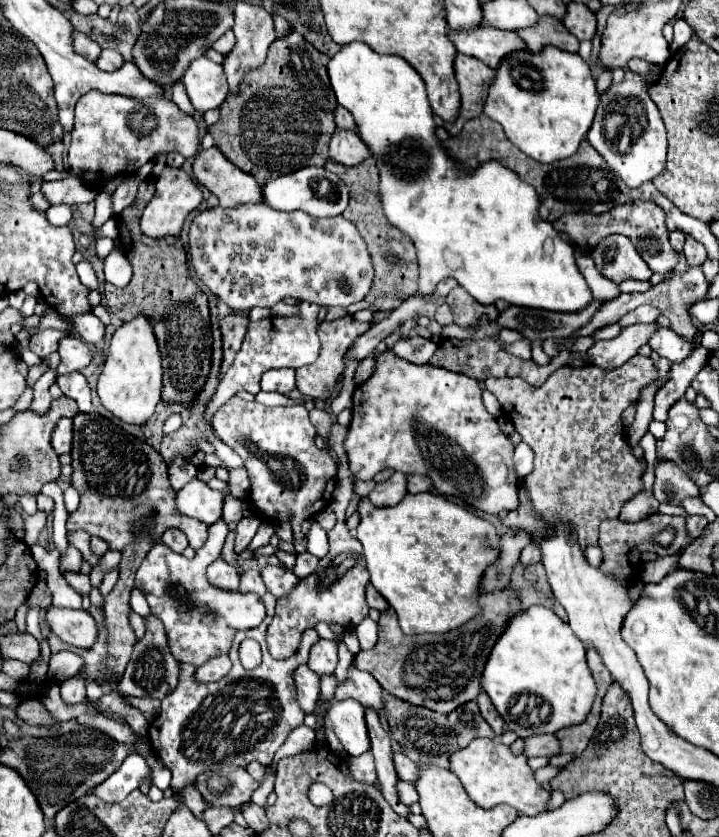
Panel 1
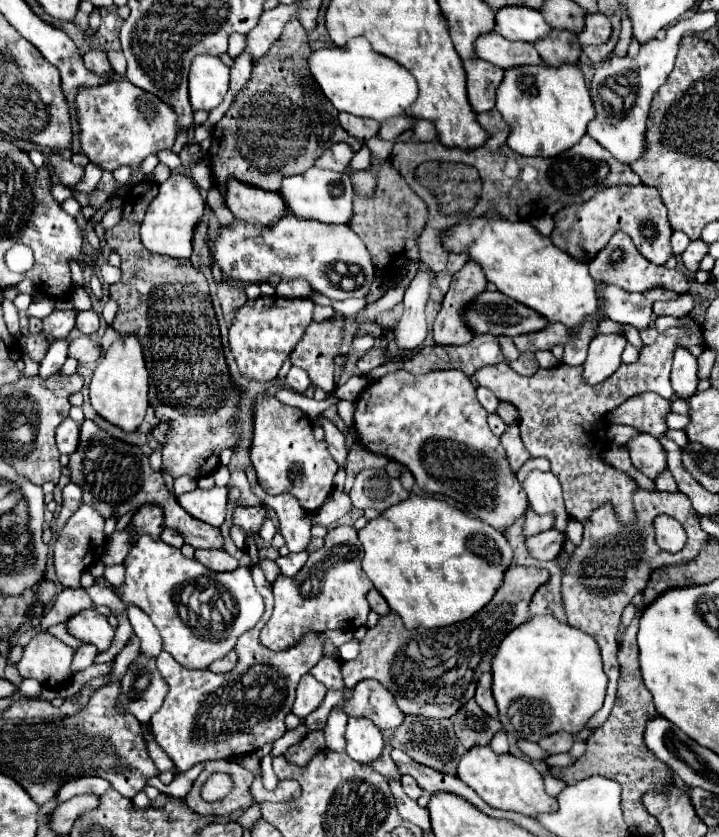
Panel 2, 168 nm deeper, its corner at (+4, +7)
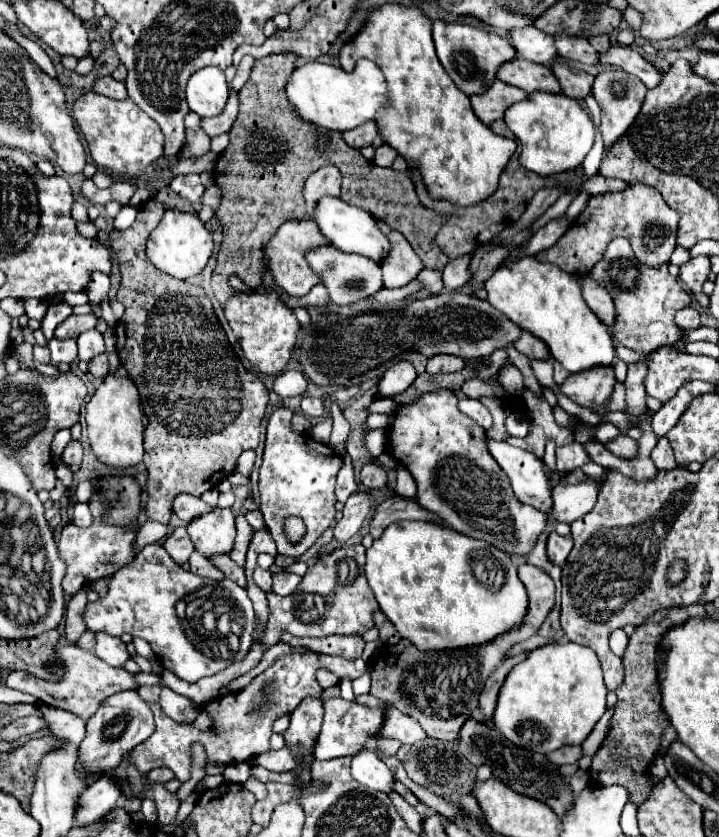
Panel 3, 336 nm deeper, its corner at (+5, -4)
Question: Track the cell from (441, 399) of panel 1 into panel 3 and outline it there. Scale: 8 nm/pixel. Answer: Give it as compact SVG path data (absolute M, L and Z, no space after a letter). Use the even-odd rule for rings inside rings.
M435 391L403 407L389 427L387 451L415 477L421 507L435 511L451 529L467 537L487 541L509 555L527 555L545 531L549 517L515 499L507 475L487 453L485 431L459 413L457 403L451 391Z

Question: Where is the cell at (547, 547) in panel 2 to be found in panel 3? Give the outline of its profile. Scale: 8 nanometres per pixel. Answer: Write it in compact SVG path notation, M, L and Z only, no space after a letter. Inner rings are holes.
M555 531L549 535L549 541L547 541L547 555L549 559L555 563L555 565L563 565L569 551L573 549L573 537L563 537L563 535L557 535Z

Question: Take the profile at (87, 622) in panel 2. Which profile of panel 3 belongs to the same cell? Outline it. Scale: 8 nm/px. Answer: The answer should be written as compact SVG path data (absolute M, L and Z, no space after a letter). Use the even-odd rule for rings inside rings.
M95 633L97 645L95 645L95 655L103 659L105 663L113 667L123 667L125 661L129 659L127 647L119 637L111 637L107 633Z

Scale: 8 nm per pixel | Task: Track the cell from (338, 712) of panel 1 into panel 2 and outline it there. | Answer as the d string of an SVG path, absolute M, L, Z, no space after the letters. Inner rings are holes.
M348 718L346 726L346 754L360 762L368 764L380 756L384 748L384 740L380 730L376 730L374 724L370 724L364 718Z

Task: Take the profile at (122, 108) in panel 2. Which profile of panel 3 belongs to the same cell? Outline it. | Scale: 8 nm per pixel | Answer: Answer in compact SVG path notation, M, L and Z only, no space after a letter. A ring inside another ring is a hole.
M89 91L75 101L73 113L79 129L83 131L93 161L101 169L107 169L111 173L123 173L127 177L139 177L153 161L163 155L161 129L147 113L139 111L139 107L131 99L115 101L95 91Z

